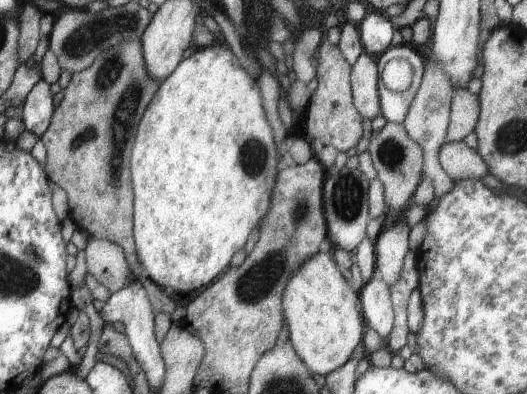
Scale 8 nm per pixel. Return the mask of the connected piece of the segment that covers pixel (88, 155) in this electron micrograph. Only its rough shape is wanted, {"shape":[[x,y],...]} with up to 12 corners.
{"shape":[[140,38],[72,76],[40,137],[89,238],[137,280],[131,149],[158,92]]}

